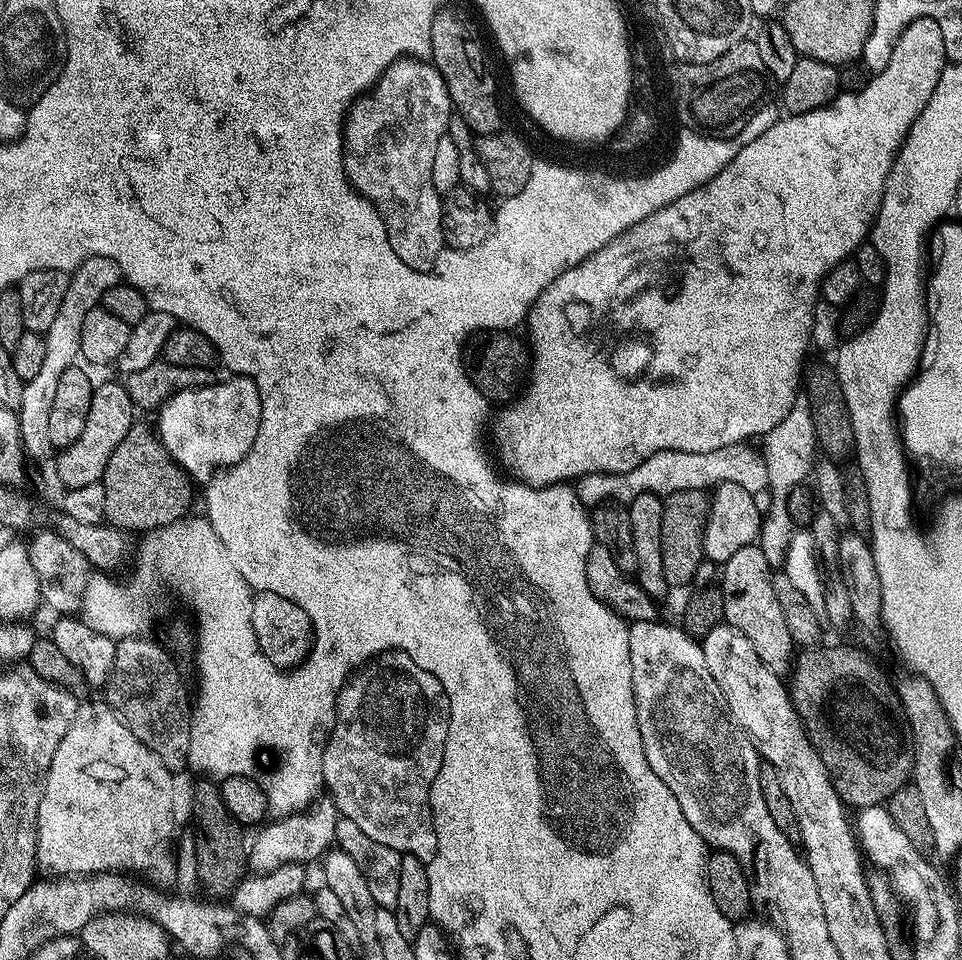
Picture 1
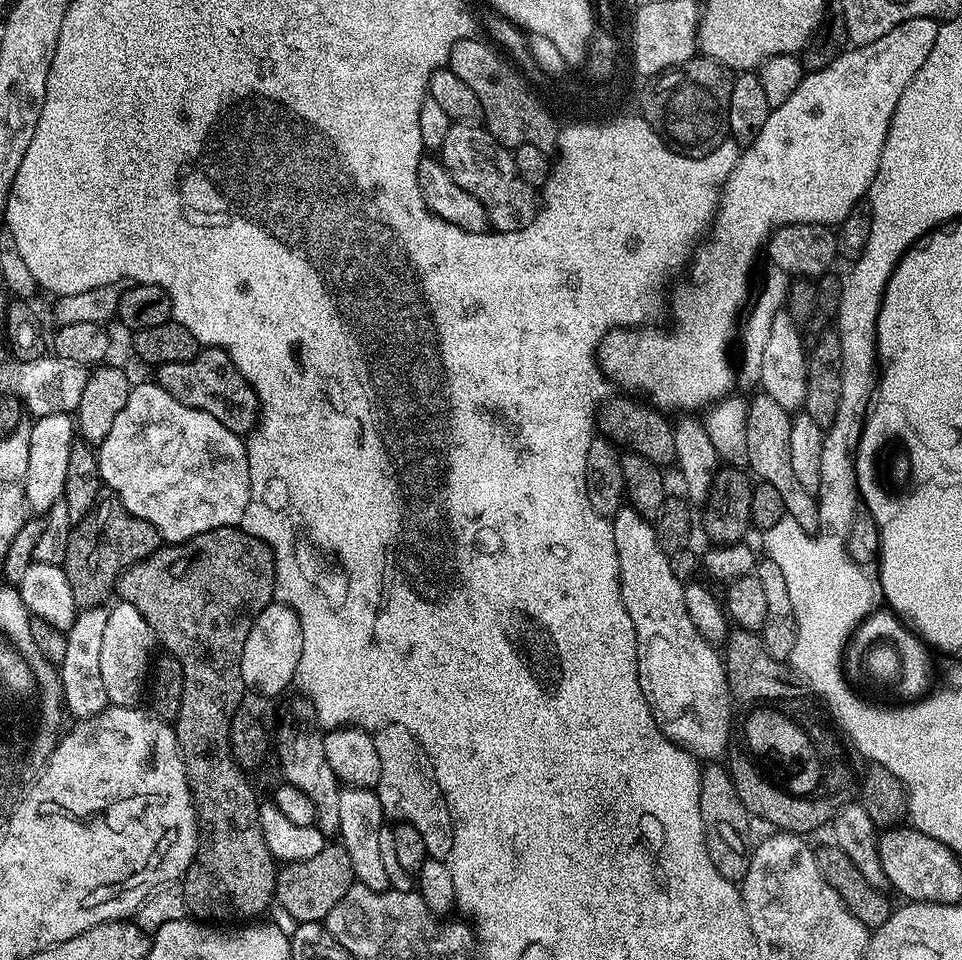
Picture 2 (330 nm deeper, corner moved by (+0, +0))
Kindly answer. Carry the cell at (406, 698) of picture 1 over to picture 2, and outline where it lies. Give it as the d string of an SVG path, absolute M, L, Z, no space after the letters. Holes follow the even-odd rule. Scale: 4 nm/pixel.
M385 724L376 728L372 741L374 742L374 750L378 750L378 762L382 762L382 774L374 791L380 800L385 817L392 822L414 826L414 830L418 830L418 834L422 834L422 838L426 842L429 857L434 860L447 861L452 849L452 815L448 809L446 798L436 781L428 753L420 745L416 735L400 724Z

